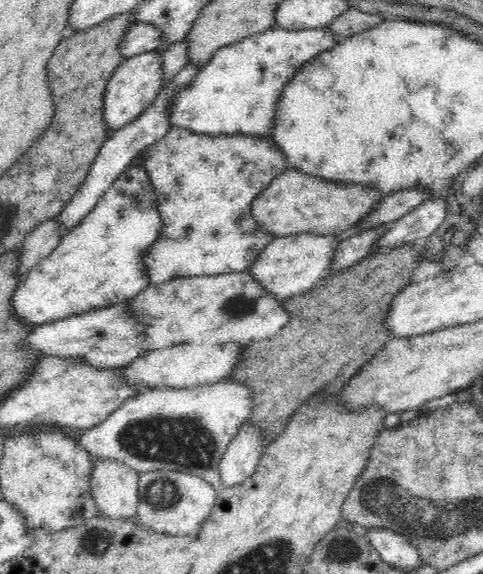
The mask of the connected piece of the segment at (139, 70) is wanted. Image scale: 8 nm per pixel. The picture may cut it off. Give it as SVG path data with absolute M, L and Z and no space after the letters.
M153 51L123 59L109 77L103 97L104 121L108 128L120 129L133 122L156 99L163 88L160 54Z

